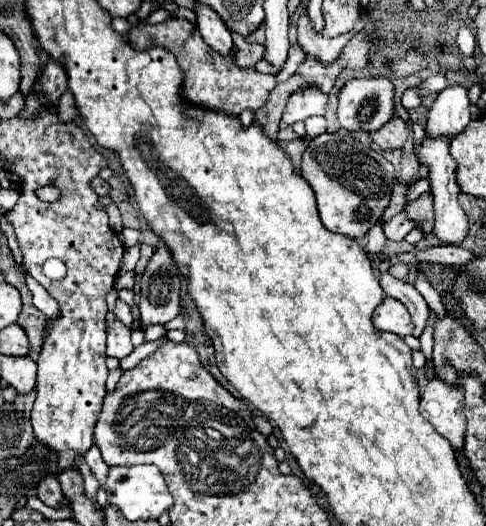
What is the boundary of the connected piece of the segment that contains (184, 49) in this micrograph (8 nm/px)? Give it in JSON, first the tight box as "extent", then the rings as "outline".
{"extent":[128,17,276,115],"outline":[[[170,17],[158,25],[136,25],[128,33],[128,41],[134,49],[150,49],[150,47],[164,47],[178,59],[178,65],[184,71],[184,87],[182,95],[200,107],[220,109],[232,115],[240,115],[244,109],[260,109],[266,101],[270,91],[276,87],[274,75],[258,73],[256,67],[238,67],[236,65],[236,47],[230,55],[216,53],[210,45],[202,41],[196,25],[188,19]]]}

